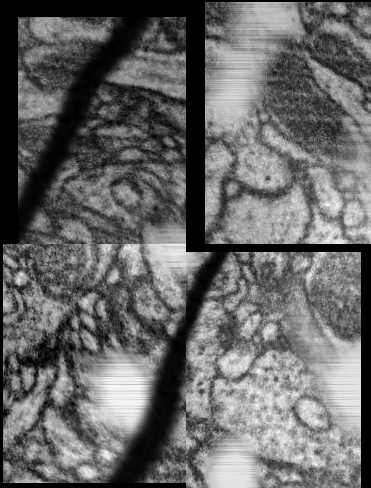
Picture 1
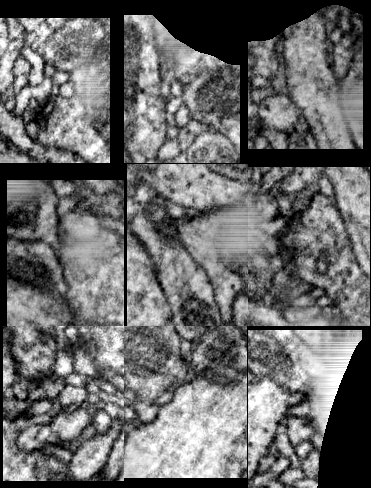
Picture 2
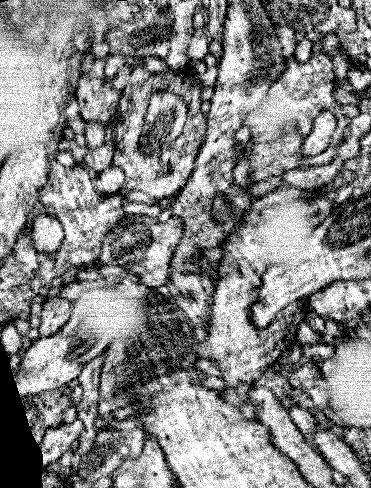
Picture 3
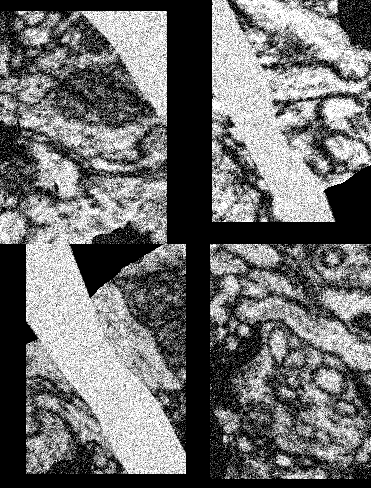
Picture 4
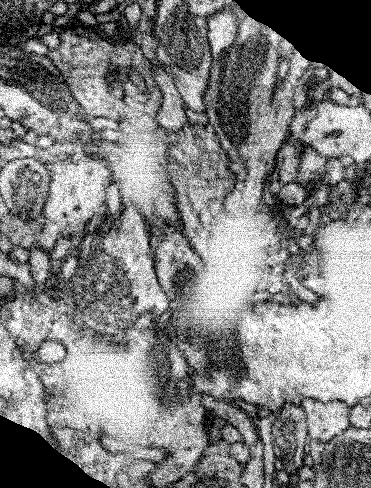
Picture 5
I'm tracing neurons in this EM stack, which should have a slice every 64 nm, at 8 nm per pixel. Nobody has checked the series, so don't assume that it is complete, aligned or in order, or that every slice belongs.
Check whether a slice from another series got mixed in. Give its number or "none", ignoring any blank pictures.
none

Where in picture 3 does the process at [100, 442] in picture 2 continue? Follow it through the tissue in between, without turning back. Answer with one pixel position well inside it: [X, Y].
[340, 456]

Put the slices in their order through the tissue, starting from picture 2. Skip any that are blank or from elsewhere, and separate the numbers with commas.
2, 5, 3, 1, 4

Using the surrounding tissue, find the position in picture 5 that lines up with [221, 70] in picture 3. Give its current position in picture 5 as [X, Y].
[20, 117]

